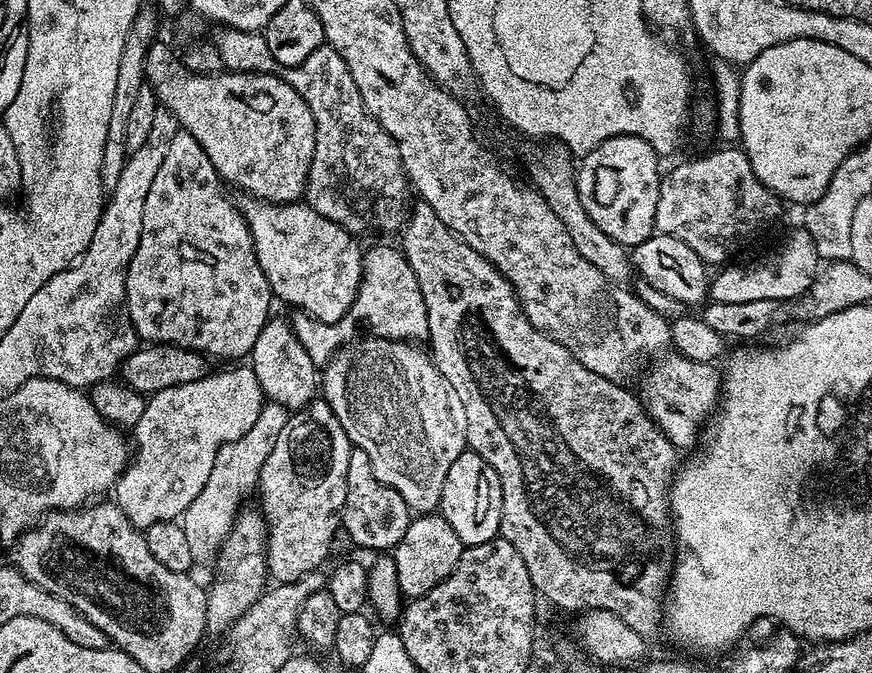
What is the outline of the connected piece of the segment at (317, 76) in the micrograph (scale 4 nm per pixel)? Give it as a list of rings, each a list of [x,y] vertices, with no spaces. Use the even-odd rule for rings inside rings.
[[[327,46],[314,50],[314,54],[310,54],[299,68],[287,73],[286,79],[303,96],[316,123],[316,145],[306,189],[308,207],[353,234],[376,232],[379,228],[390,227],[400,215],[401,219],[409,203],[410,179],[404,168],[404,159],[400,156],[400,148],[396,139],[366,110],[362,94],[358,94],[358,86],[354,86],[354,78],[346,62],[342,62],[338,50]]]

